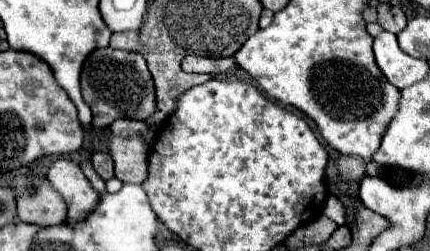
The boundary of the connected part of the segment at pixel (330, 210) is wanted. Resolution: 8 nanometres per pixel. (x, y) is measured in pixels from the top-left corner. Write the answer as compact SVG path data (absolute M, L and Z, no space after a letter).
M328 196L322 213L335 221L339 226L346 224L347 211L337 196Z

